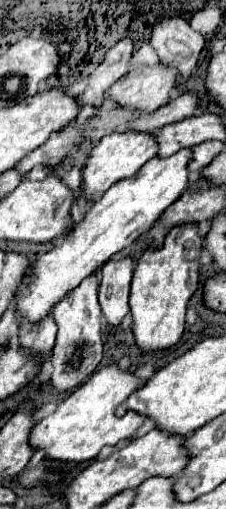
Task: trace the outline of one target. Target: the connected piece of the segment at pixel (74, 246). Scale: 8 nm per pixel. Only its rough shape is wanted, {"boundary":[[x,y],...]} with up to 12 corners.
{"boundary":[[192,148],[148,160],[30,270],[16,308],[42,320],[150,232],[188,188]]}

